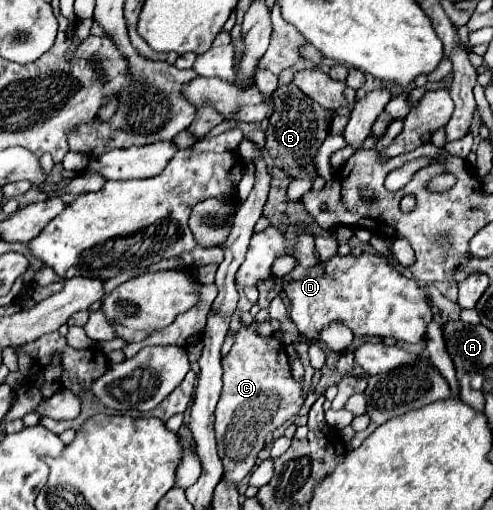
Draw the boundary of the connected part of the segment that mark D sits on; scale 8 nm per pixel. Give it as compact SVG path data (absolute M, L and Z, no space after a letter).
M301 232L297 236L297 242L293 246L293 258L295 268L283 278L283 292L287 294L291 302L291 320L297 324L299 332L309 342L319 342L319 334L325 326L331 322L343 322L355 336L375 336L375 338L395 338L401 342L417 344L425 338L425 328L433 320L431 312L431 300L429 294L417 284L417 280L403 276L389 258L379 256L375 252L363 252L361 256L341 256L335 254L327 262L319 260L319 254L315 250L315 238L311 234Z

